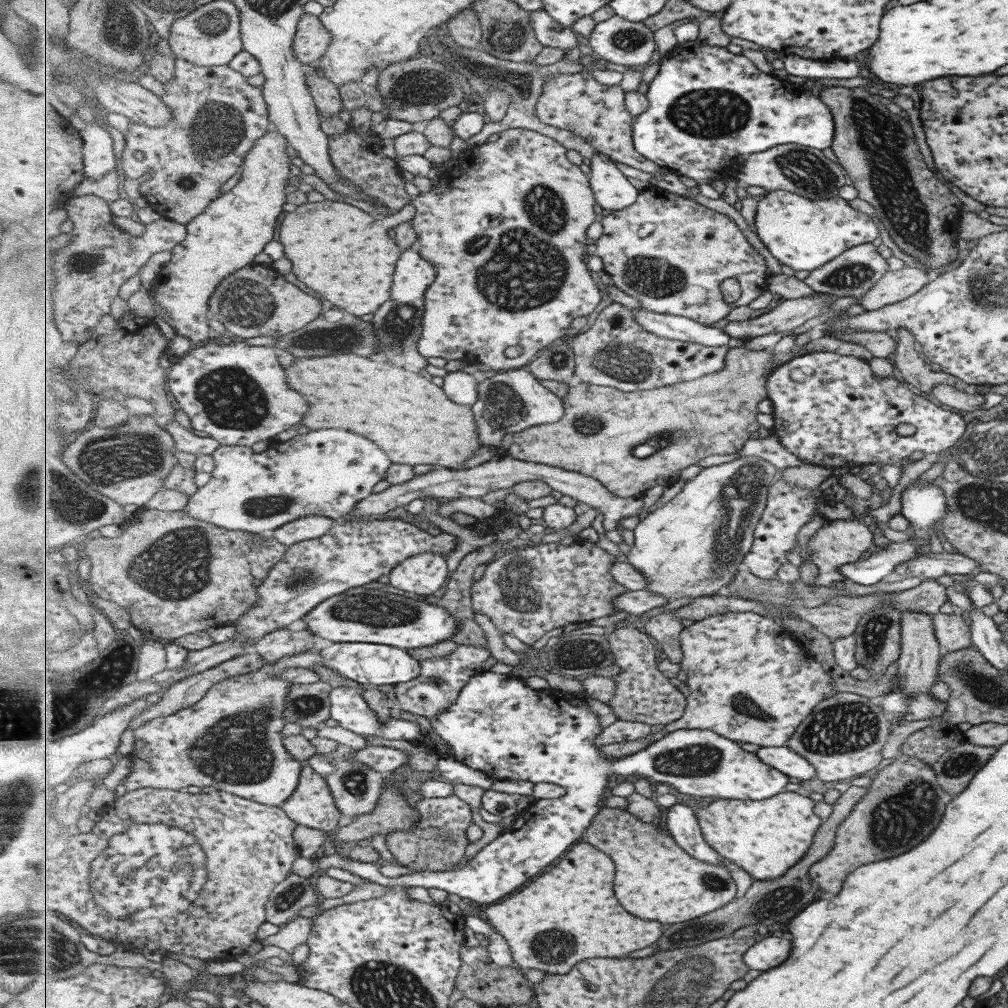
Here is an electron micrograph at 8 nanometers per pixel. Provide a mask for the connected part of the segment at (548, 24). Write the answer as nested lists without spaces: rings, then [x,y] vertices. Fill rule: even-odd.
[[[534,11],[531,13],[533,29],[537,33],[539,42],[545,47],[561,48],[561,50],[575,50],[579,46],[579,38],[571,27],[557,21],[548,11]]]

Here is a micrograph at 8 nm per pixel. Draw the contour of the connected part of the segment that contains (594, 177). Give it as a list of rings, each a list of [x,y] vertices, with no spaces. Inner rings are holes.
[[[597,153],[592,158],[589,177],[597,207],[603,213],[630,208],[638,199],[640,190],[623,176],[616,162],[606,154]]]

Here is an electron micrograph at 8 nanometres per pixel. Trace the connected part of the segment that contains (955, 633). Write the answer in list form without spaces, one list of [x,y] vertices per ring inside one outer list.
[[[937,611],[931,615],[931,622],[933,622],[935,640],[942,651],[956,651],[972,646],[969,622],[963,613],[955,611],[943,614]]]

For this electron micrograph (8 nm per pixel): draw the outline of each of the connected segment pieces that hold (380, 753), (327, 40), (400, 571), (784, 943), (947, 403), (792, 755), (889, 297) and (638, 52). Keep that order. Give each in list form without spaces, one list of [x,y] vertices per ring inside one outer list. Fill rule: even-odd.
[[[369,746],[354,752],[349,760],[367,765],[369,768],[387,775],[390,772],[395,772],[399,766],[405,765],[408,762],[408,757],[401,750],[395,748]]]
[[[305,13],[298,24],[298,34],[295,34],[295,55],[301,63],[309,65],[317,63],[333,44],[333,33],[323,25],[321,17]]]
[[[425,551],[407,558],[388,575],[390,584],[408,593],[435,594],[450,580],[447,556]]]
[[[789,935],[781,937],[769,936],[757,942],[745,952],[745,963],[755,970],[767,972],[771,968],[781,966],[793,952],[793,941]]]
[[[939,383],[933,385],[929,394],[937,404],[942,404],[950,410],[955,409],[956,412],[962,413],[963,415],[967,415],[969,412],[974,414],[981,408],[981,404],[984,402],[983,395],[979,395],[977,392],[967,394],[948,384]]]
[[[762,747],[757,754],[765,763],[777,768],[791,778],[813,780],[816,778],[815,769],[811,763],[803,759],[797,752],[785,747]]]
[[[903,267],[894,272],[883,274],[879,281],[856,303],[866,311],[877,310],[879,307],[899,302],[925,287],[933,278],[921,268]]]
[[[617,15],[597,23],[590,34],[589,42],[597,56],[606,60],[607,63],[621,64],[621,66],[629,66],[631,69],[644,68],[645,64],[654,58],[655,55],[653,54],[658,48],[655,31],[651,27],[643,22],[627,21],[626,18]]]

